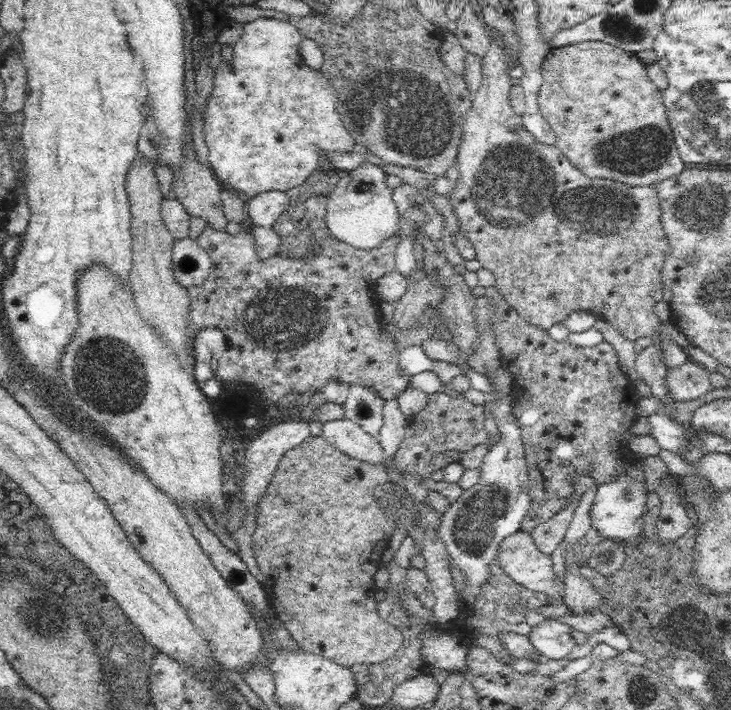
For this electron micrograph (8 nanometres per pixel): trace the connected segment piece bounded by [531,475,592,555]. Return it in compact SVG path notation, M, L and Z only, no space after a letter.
M577 476L575 480L575 491L571 501L562 510L559 510L548 522L538 524L531 532L532 538L540 552L551 555L558 544L564 540L568 525L574 515L575 507L580 502L582 492L586 490L586 486L590 486L590 478L585 476Z

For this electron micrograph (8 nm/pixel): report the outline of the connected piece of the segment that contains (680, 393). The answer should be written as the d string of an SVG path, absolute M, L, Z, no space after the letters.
M692 360L670 369L667 382L670 397L680 402L698 398L713 389L712 374L705 366Z

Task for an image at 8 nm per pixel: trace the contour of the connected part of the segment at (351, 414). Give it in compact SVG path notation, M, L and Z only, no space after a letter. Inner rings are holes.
M350 385L348 398L343 404L344 417L357 422L368 435L379 437L384 401L369 388Z

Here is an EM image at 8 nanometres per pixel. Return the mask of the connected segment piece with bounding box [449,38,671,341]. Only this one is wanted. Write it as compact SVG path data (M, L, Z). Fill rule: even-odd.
M491 38L490 46L482 58L483 79L480 88L474 93L475 100L463 122L461 143L456 160L458 178L455 181L455 187L449 194L449 203L457 216L460 231L473 244L475 258L495 276L495 287L499 290L504 301L508 302L508 305L526 323L548 331L555 324L563 323L572 312L586 310L598 318L604 318L620 331L627 340L636 341L644 337L656 338L658 328L662 322L654 315L653 309L656 302L653 293L663 286L662 267L666 255L669 254L671 249L666 231L664 231L660 220L662 209L660 209L660 197L658 197L656 186L630 186L610 179L591 179L589 176L584 175L581 170L578 170L568 160L568 157L562 154L558 146L536 141L534 136L524 127L522 117L516 115L511 105L509 96L512 82L510 81L509 71L512 65L513 62L502 40Z

